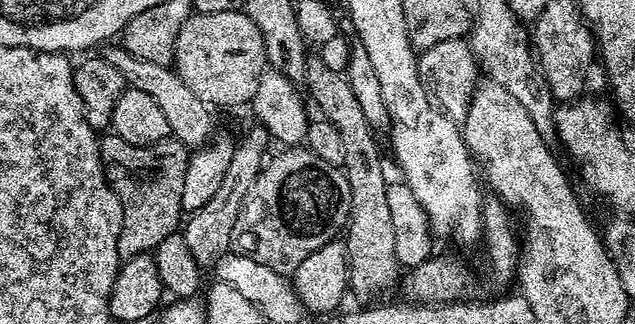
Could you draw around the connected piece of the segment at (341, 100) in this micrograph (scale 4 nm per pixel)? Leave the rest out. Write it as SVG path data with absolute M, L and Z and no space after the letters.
M312 57L305 65L304 79L314 102L320 106L319 113L340 130L345 146L345 161L342 170L348 176L352 194L352 217L348 223L346 246L350 264L350 291L368 305L383 291L399 284L402 268L394 253L394 221L390 213L388 189L390 179L384 176L384 163L380 160L380 147L376 144L373 124L369 123L354 89L350 89L347 74L340 74L325 65L319 57Z

